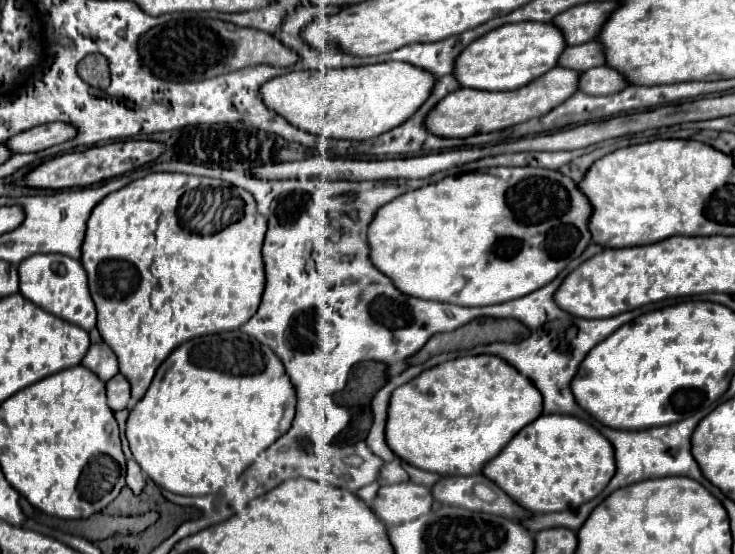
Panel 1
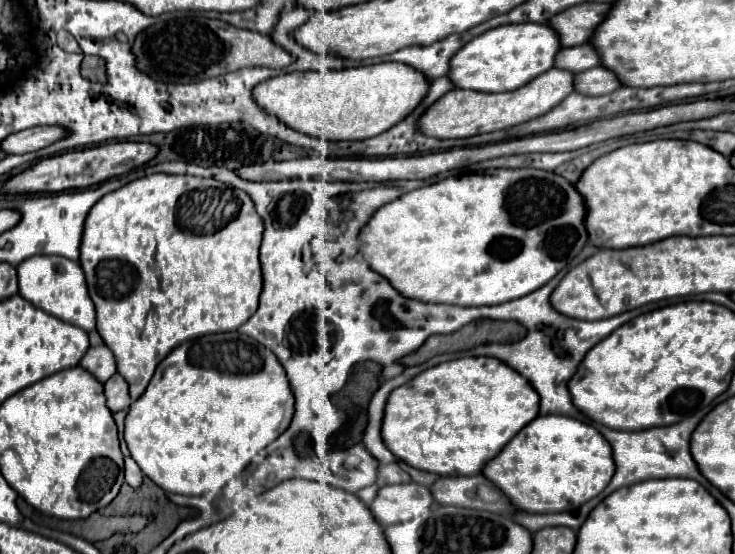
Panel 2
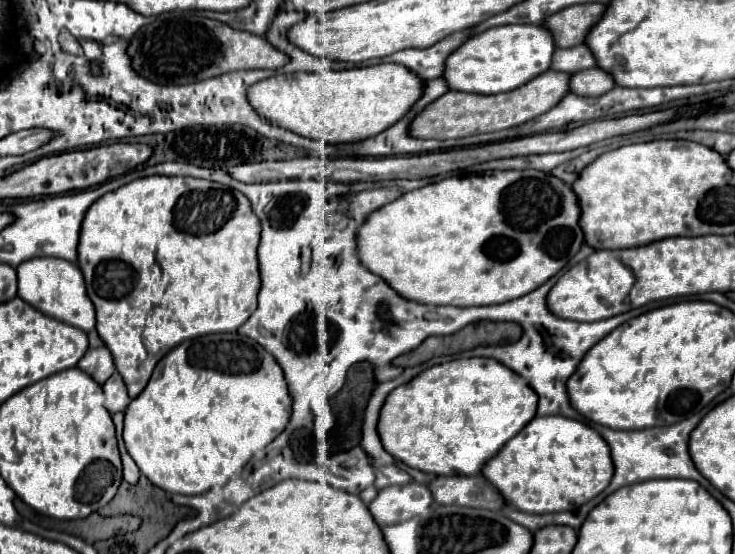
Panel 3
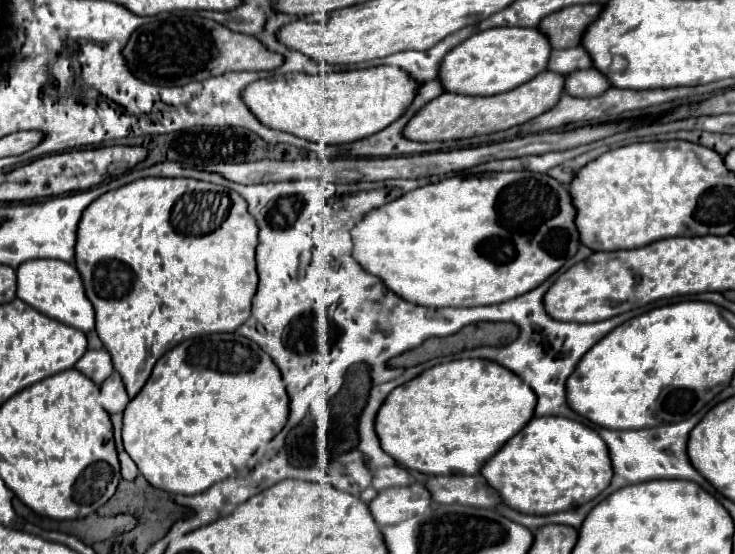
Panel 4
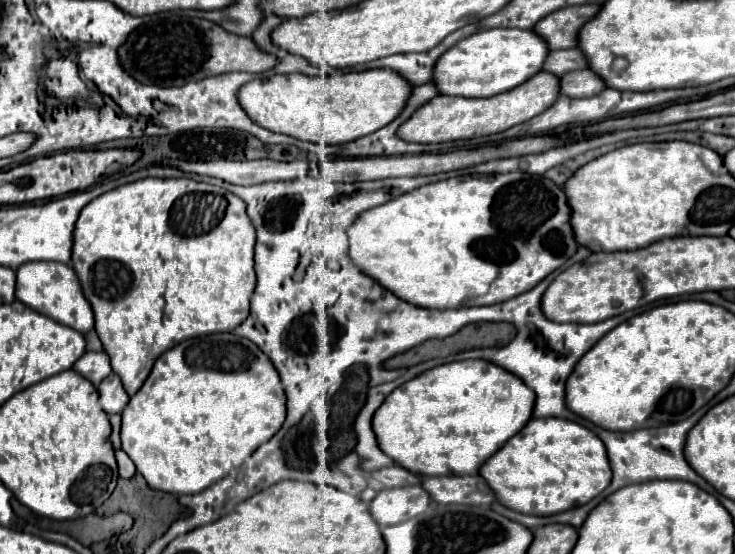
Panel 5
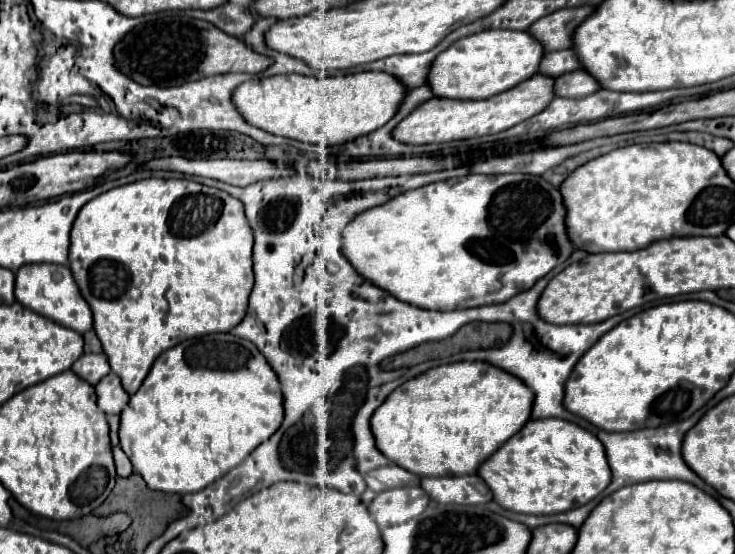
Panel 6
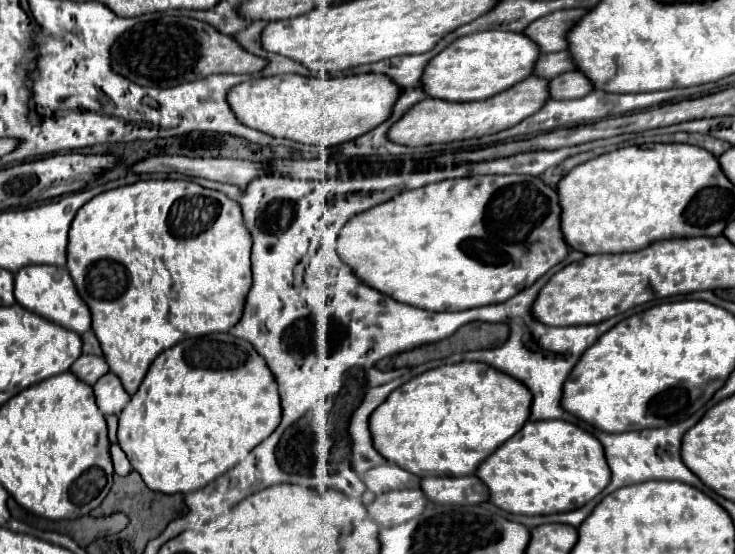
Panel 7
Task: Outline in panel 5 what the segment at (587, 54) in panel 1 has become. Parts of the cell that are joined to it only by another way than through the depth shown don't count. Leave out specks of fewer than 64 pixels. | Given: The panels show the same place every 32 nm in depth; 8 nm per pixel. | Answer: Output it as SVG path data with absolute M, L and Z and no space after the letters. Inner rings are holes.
M578 48L570 50L556 50L548 52L548 60L544 60L544 72L552 72L554 76L564 76L566 72L572 70L582 70L586 68L586 60Z

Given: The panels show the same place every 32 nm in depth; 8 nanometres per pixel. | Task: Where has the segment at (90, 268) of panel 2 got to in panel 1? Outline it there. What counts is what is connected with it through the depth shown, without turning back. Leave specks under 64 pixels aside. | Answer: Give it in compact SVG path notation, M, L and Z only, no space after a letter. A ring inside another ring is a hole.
M168 172L148 174L144 178L138 178L138 180L130 182L128 186L108 194L104 200L100 200L100 204L96 204L96 208L92 210L92 216L88 218L88 224L86 224L86 236L84 236L84 242L82 242L82 258L80 258L80 262L82 262L82 266L84 266L86 274L88 274L90 294L92 294L92 300L96 304L96 310L98 310L98 332L100 332L102 340L116 354L120 374L124 374L126 380L132 384L132 400L134 402L138 402L146 394L146 390L148 390L148 386L150 386L150 382L154 378L156 368L182 342L186 342L190 338L196 338L196 336L236 330L242 324L246 324L246 320L250 316L254 316L254 312L260 306L260 298L262 298L264 282L266 282L264 280L264 264L262 264L264 234L266 234L266 218L262 214L258 214L252 194L248 194L244 188L232 186L232 184L228 184L224 180L218 180L218 178L202 178L202 176L188 176L188 174L168 174Z

